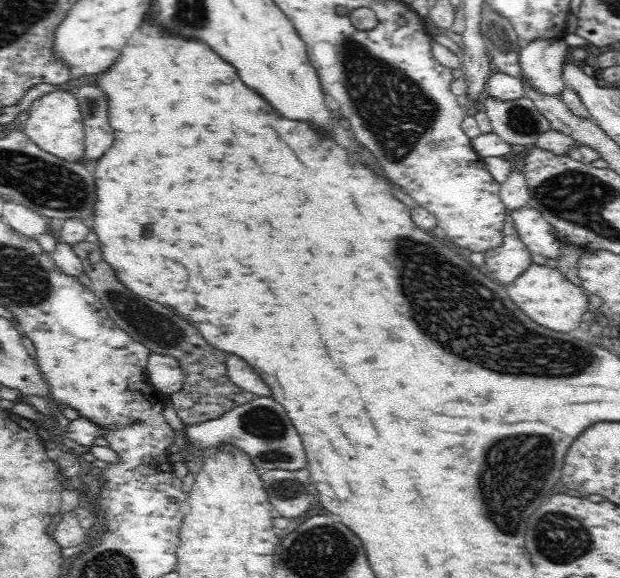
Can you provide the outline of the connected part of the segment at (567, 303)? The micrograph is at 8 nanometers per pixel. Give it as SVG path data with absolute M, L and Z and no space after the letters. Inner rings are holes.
M532 263L508 288L508 297L512 302L528 316L534 320L537 325L544 326L559 333L572 333L576 328L583 327L581 317L588 311L589 298L588 293L581 286L569 281L558 268L549 267L548 265L539 265Z

